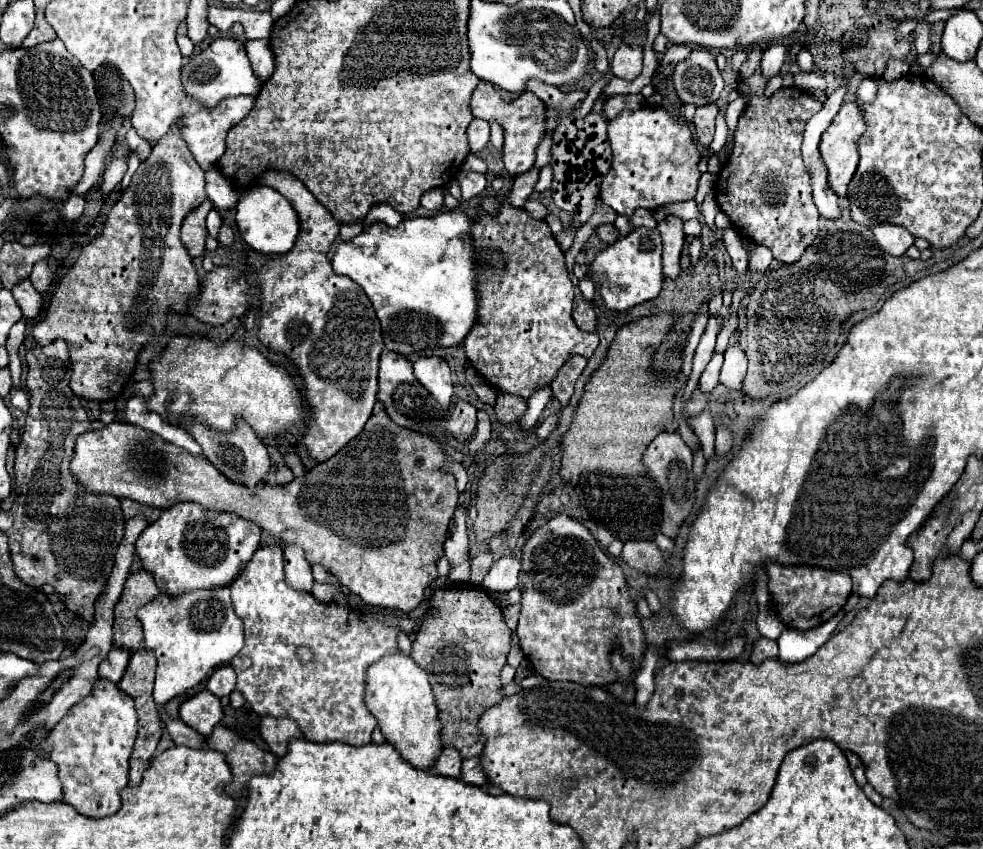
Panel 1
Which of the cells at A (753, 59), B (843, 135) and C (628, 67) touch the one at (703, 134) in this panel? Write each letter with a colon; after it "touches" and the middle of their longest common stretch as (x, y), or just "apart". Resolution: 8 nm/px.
A: apart
B: apart
C: apart

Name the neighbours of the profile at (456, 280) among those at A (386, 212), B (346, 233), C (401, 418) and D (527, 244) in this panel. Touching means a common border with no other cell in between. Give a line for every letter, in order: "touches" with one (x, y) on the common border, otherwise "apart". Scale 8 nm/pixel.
A: touches (385, 223)
B: touches (353, 237)
C: touches (396, 352)
D: touches (478, 308)

